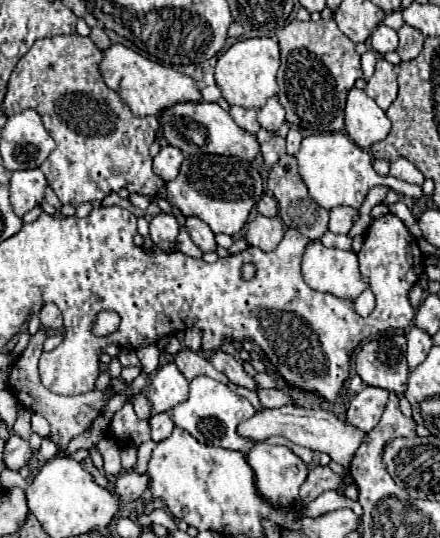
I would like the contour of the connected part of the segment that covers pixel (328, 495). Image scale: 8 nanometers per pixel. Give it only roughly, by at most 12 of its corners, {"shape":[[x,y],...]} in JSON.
{"shape":[[336,490],[324,492],[300,508],[304,516],[350,508],[362,516],[358,500],[350,500]]}

